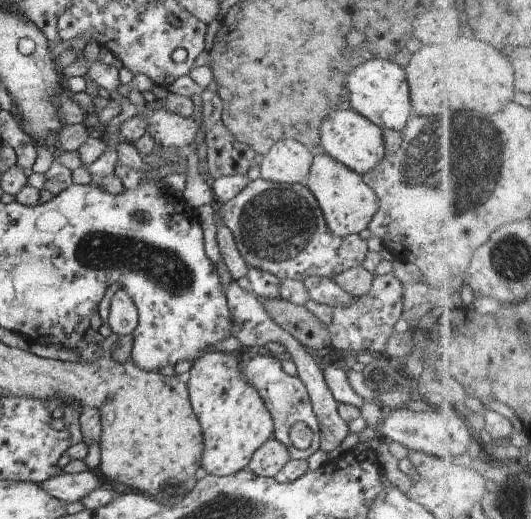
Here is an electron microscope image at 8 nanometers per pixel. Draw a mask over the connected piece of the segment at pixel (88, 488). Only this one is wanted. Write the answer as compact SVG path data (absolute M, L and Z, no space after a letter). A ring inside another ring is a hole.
M89 468L80 473L61 472L45 482L40 482L39 486L57 500L65 503L77 502L99 488L101 483L97 476L98 472Z

